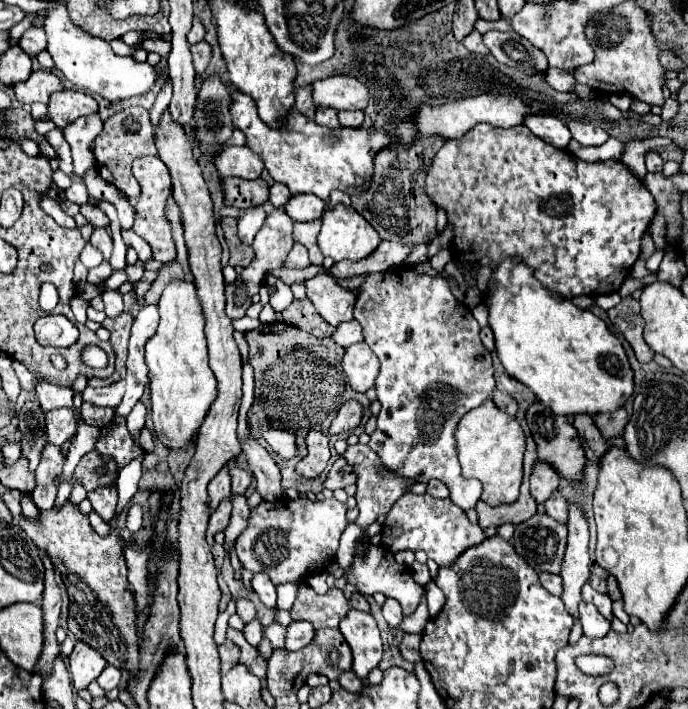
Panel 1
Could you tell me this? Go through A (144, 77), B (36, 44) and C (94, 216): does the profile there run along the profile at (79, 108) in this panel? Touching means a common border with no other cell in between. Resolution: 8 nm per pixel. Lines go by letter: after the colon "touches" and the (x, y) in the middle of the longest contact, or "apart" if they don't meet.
A: touches (85, 91)
B: apart
C: apart

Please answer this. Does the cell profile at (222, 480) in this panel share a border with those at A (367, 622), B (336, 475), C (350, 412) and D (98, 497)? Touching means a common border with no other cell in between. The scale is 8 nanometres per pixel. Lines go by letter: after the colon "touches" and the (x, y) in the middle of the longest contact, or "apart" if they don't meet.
A: apart
B: apart
C: apart
D: apart

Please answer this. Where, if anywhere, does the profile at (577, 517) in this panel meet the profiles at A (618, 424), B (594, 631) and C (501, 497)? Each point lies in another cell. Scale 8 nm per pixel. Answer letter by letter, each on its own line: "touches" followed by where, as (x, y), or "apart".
A: apart
B: touches (578, 610)
C: apart

